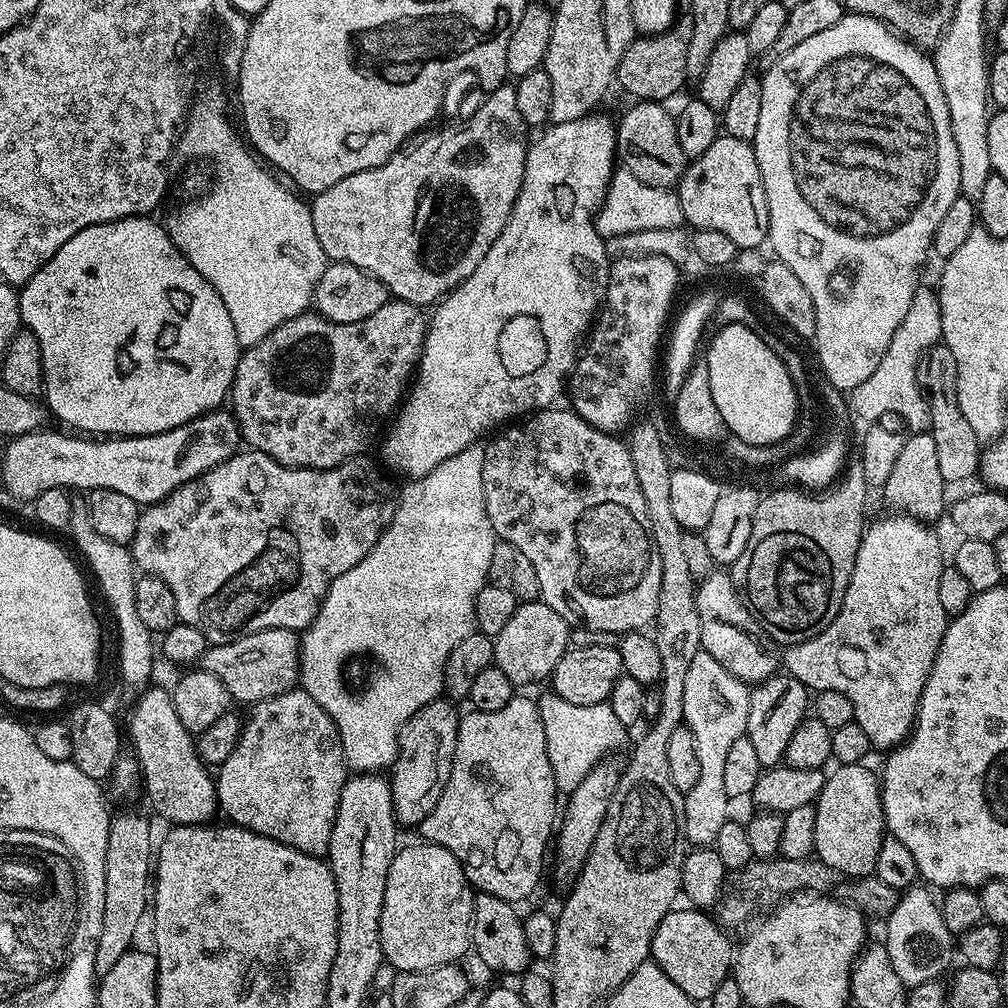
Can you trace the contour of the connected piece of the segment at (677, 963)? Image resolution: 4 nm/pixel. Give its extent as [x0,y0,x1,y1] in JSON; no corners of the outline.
[650,906,734,1002]

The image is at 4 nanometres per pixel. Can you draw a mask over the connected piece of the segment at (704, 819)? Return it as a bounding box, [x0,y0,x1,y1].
[682,651,750,846]

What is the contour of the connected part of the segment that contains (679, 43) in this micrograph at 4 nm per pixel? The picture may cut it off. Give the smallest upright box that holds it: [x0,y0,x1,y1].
[616,14,694,102]

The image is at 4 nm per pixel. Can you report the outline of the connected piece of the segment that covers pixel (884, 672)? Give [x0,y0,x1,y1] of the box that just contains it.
[782,514,949,750]

